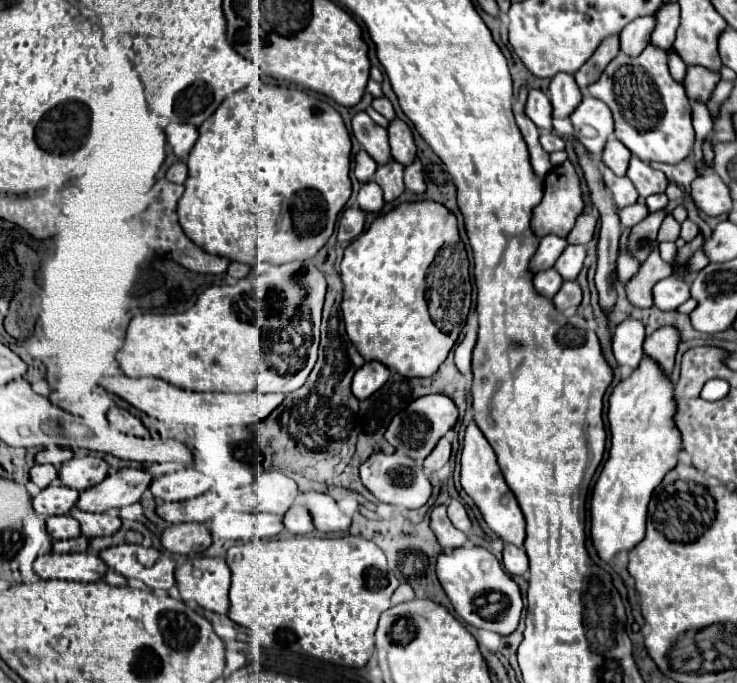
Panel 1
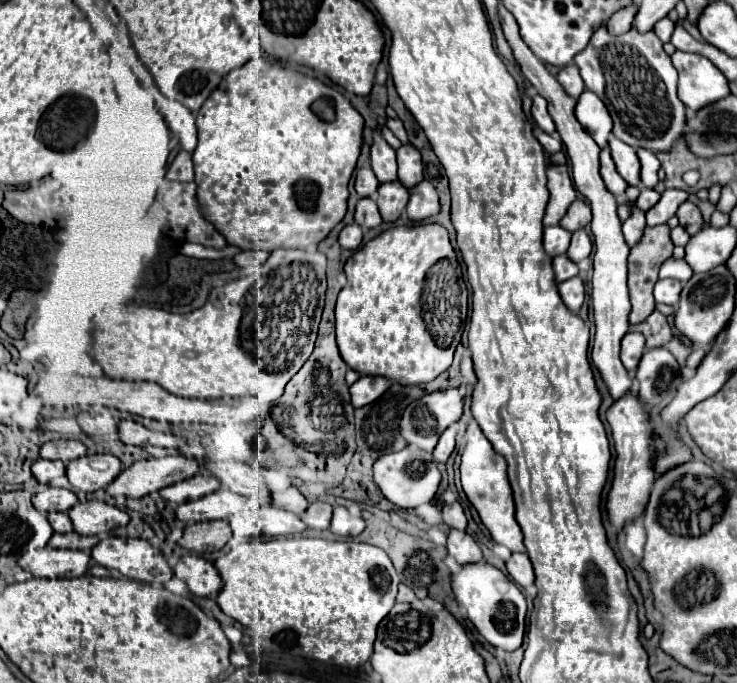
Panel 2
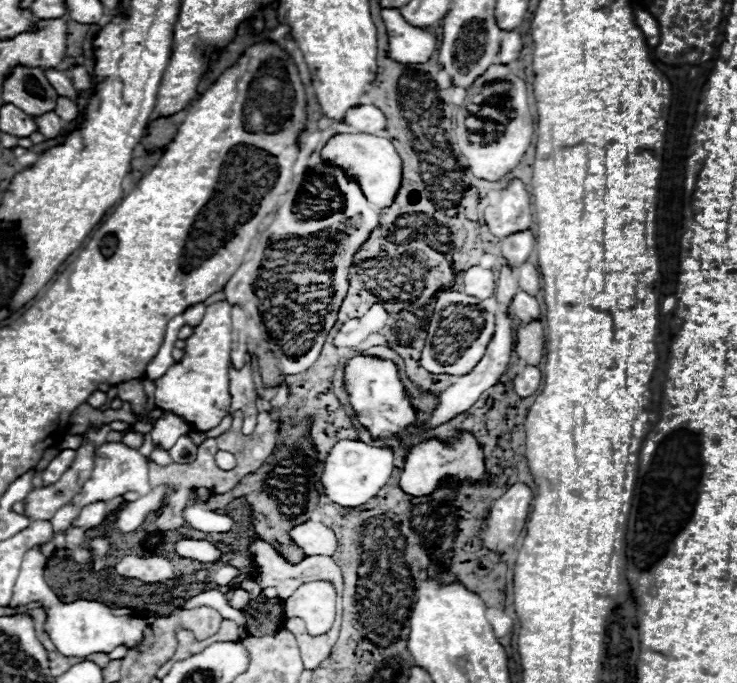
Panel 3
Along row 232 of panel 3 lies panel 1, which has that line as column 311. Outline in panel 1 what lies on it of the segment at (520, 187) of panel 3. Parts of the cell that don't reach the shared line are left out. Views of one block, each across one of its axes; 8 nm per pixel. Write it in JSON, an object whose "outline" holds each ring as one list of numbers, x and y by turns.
{"outline":[[306,492,306,494,302,494,302,502,310,508,316,530,320,530,320,532,346,532,352,524,352,518,346,516,338,508,336,500,328,494]]}

